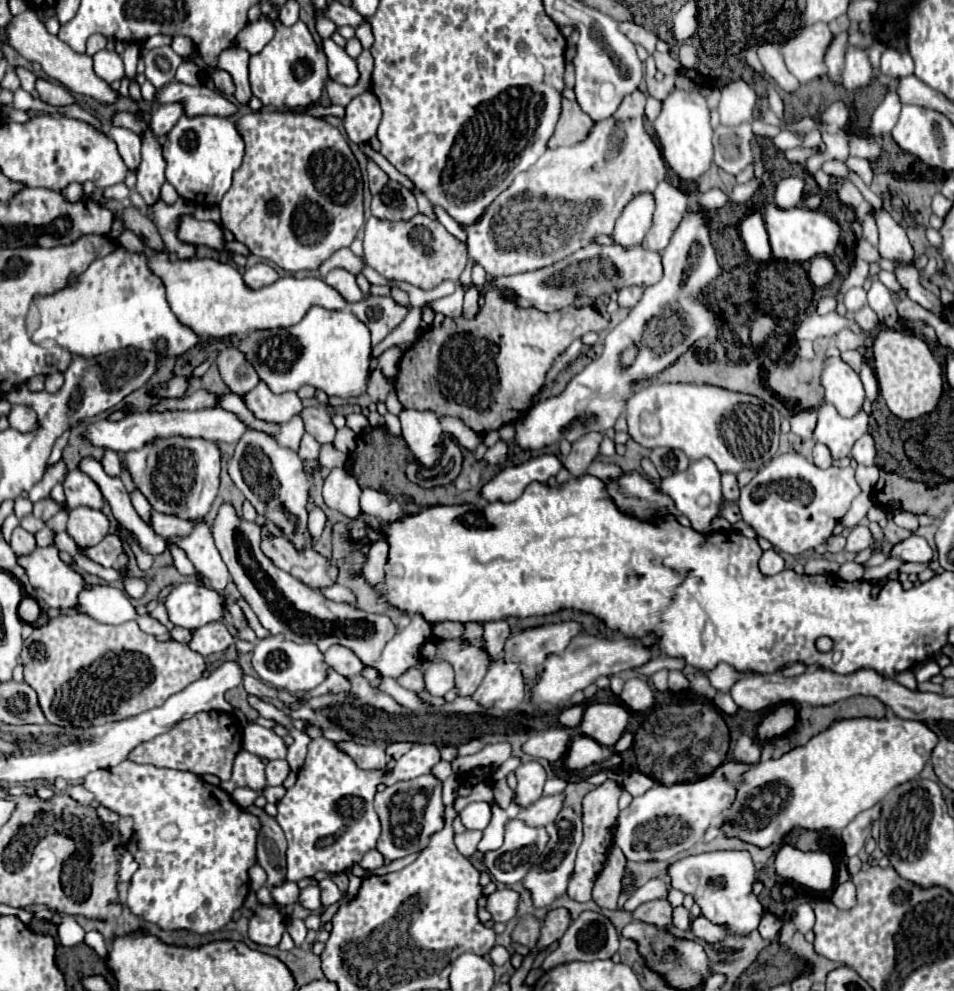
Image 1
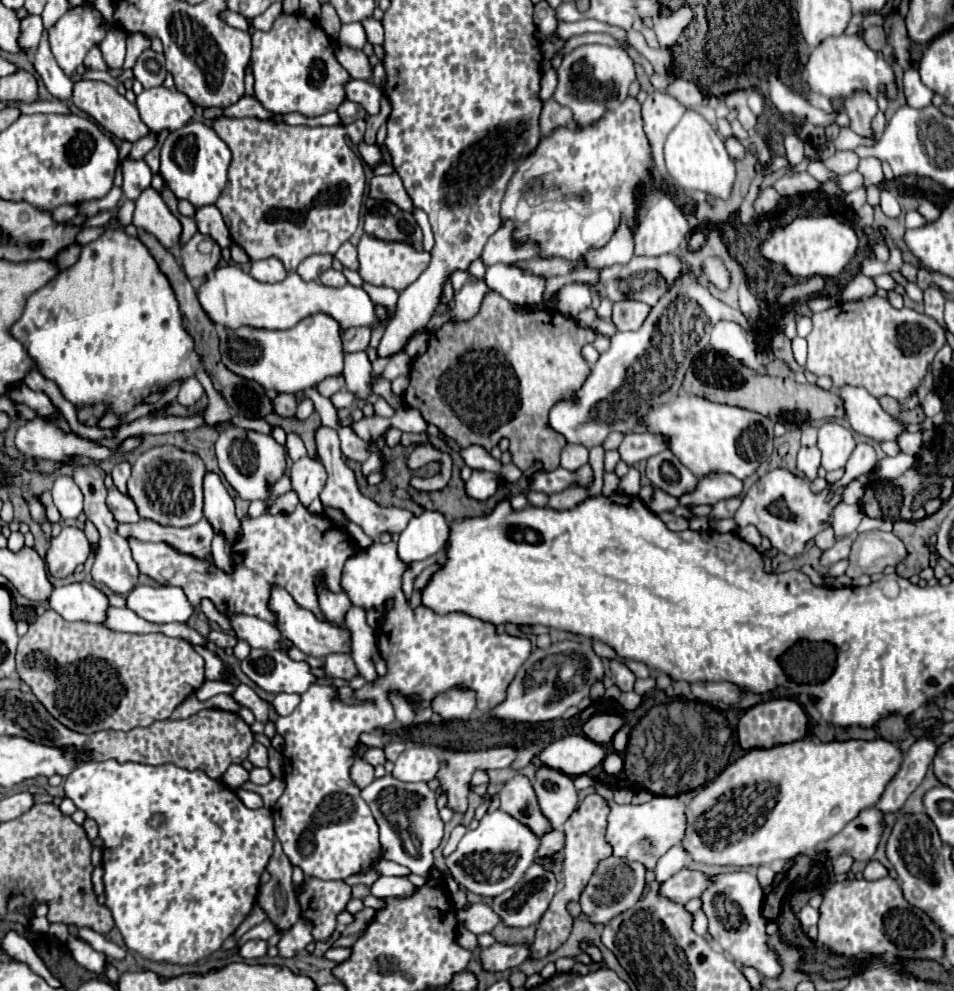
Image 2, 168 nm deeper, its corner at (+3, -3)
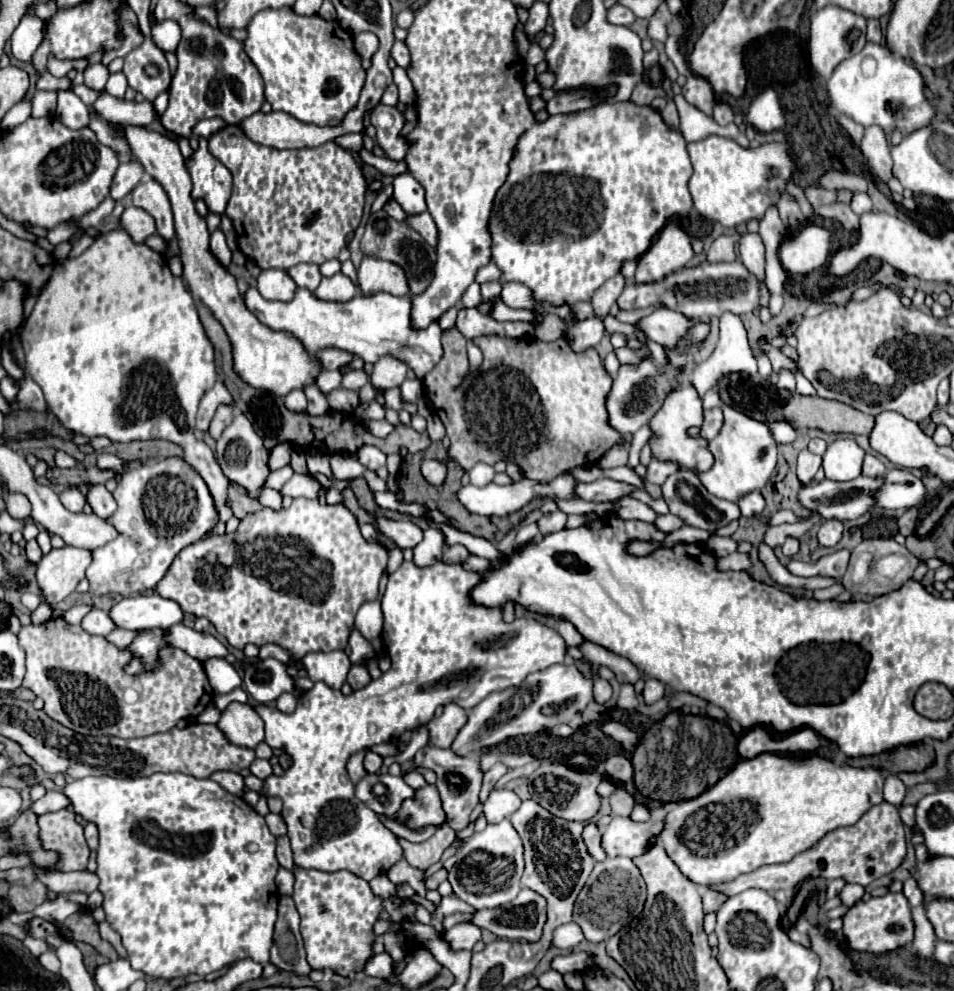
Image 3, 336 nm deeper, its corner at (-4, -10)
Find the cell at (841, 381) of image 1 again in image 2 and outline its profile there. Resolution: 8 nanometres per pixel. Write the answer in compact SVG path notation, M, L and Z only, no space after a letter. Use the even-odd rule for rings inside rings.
M848 387L838 389L838 393L840 397L844 397L846 419L856 433L870 437L876 443L896 441L900 433L904 433L904 423L894 415L886 413L866 389Z

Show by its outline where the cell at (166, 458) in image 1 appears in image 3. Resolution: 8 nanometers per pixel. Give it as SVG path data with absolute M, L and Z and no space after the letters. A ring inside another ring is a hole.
M177 456L157 460L153 466L143 464L121 474L113 496L119 508L109 522L125 536L93 550L87 580L91 584L89 590L97 596L107 592L129 596L155 588L169 570L173 558L185 546L201 540L201 536L219 520L207 484L195 468Z

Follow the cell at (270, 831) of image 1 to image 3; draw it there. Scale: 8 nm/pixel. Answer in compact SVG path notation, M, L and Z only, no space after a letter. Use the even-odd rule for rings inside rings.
M291 896L279 898L271 962L277 964L281 970L289 970L295 974L309 974L311 970L305 960L303 940L299 932L299 912L295 912L295 902Z

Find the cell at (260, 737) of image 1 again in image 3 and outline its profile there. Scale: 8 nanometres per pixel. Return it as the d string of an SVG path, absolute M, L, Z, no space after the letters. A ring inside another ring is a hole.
M255 760L253 764L251 764L251 768L249 768L257 778L267 778L267 776L271 776L271 762L269 760Z

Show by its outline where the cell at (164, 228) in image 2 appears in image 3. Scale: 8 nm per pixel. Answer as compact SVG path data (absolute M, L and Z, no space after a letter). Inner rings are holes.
M135 206L125 208L121 216L121 226L135 242L143 242L147 236L157 232L153 216L147 214L143 208L135 208Z

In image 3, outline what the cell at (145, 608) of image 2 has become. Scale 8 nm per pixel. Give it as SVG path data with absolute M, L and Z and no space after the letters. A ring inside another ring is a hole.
M153 590L137 596L123 598L111 608L111 618L117 628L147 630L147 628L169 628L183 622L183 610L175 600L167 600Z

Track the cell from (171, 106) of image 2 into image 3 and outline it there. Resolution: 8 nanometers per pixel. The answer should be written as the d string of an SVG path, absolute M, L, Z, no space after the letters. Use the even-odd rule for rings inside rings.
M103 94L95 104L93 110L103 116L105 120L111 122L119 122L119 124L141 124L147 126L155 120L159 120L159 114L153 108L153 102L145 100L145 102L127 102L127 100L119 100L113 98L109 94Z

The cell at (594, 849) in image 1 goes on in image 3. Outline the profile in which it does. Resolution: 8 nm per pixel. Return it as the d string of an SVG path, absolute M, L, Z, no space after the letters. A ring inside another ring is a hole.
M595 822L585 824L585 828L583 828L583 842L587 844L587 852L591 852L591 858L595 862L607 858L607 854L603 852L603 846L601 846L601 828Z

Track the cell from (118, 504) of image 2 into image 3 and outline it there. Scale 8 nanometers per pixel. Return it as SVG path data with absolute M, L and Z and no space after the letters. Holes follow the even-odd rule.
M95 484L93 488L89 488L87 500L93 508L93 514L97 514L99 518L109 518L115 514L115 508L117 508L115 498L103 484Z

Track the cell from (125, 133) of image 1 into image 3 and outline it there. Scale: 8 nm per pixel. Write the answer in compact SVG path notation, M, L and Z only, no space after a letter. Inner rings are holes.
M149 178L145 182L139 182L131 192L131 204L147 210L155 218L157 234L161 234L165 240L175 236L171 202L167 200L167 192L163 192L163 186L157 180Z

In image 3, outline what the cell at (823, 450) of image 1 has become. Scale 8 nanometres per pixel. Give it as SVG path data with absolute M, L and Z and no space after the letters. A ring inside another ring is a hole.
M803 450L799 454L799 460L797 460L797 476L803 484L811 484L815 480L815 474L817 470L821 468L821 456L809 452L809 450Z

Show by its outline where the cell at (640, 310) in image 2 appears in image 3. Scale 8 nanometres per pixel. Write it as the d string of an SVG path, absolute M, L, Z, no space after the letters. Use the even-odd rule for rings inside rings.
M659 308L639 318L633 326L639 328L639 332L643 332L649 340L657 344L675 346L675 342L687 334L689 320L679 312L673 312L669 308Z

